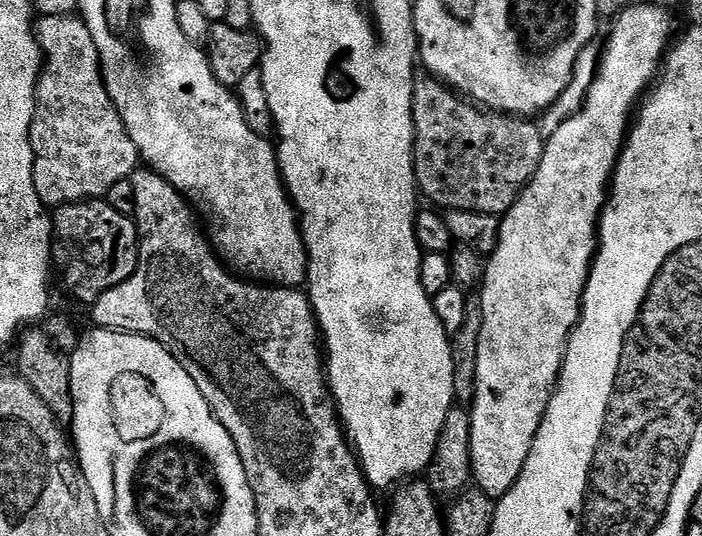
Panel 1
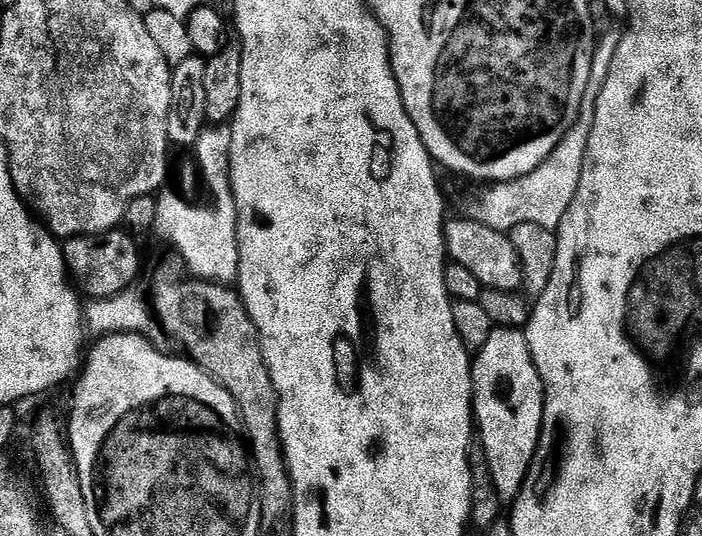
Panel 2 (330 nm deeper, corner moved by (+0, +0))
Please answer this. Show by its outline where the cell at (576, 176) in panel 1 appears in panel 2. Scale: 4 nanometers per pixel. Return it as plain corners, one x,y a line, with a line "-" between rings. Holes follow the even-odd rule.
493,327
486,346
475,353
472,362
472,411
478,429
478,441
485,448
486,458
489,459
494,486
502,501
514,502
526,482
532,459
536,456
544,421
544,383
534,366
528,337
521,329

